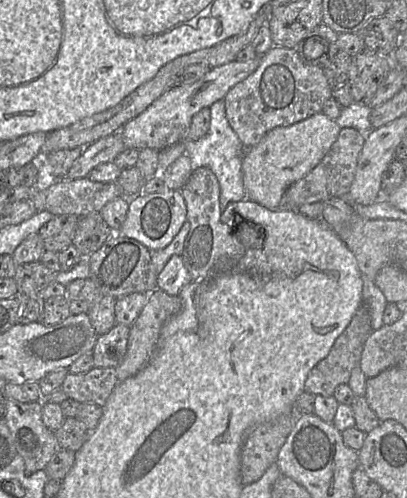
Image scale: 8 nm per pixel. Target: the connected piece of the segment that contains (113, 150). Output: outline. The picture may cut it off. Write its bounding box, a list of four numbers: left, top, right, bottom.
[61,132,126,179]

